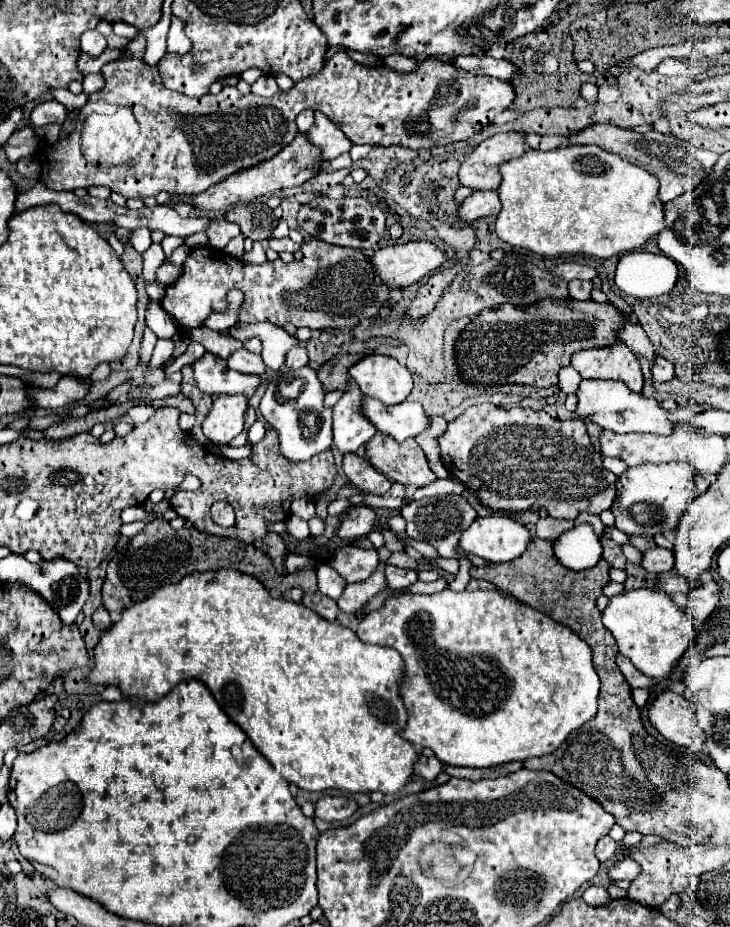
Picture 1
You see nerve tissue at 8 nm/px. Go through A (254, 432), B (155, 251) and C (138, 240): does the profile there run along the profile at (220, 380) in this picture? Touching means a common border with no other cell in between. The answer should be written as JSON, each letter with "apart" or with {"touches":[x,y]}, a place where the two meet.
{"A":"apart","B":"apart","C":"apart"}

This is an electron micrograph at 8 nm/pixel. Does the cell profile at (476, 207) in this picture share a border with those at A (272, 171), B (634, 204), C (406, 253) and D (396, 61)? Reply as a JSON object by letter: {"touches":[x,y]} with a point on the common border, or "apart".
{"A":"apart","B":{"touches":[500,202]},"C":"apart","D":"apart"}

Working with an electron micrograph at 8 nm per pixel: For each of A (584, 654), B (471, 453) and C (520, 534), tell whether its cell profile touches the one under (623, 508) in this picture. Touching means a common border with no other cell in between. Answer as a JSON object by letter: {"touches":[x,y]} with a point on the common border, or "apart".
{"A":"apart","B":{"touches":[616,492]},"C":"apart"}

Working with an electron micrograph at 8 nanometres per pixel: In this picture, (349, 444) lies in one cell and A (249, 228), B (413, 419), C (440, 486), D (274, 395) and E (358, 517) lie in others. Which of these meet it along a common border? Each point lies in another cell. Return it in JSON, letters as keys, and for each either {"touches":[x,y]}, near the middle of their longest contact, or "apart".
{"A":"apart","B":{"touches":[365,417]},"C":"apart","D":{"touches":[332,425]},"E":"apart"}

